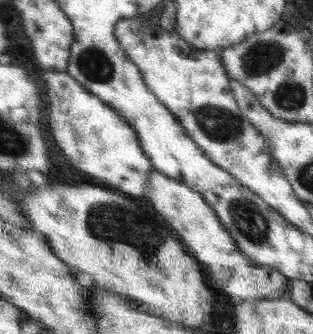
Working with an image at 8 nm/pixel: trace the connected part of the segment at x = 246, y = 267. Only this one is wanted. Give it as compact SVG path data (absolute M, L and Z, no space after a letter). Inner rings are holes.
M153 169L148 176L148 184L146 184L142 202L150 202L160 216L172 226L188 254L204 266L214 288L224 290L226 295L242 301L275 300L288 297L287 293L290 290L288 277L276 269L261 268L261 265L254 259L244 255L238 249L234 237L230 236L226 227L220 222L216 211L206 203L199 192Z

